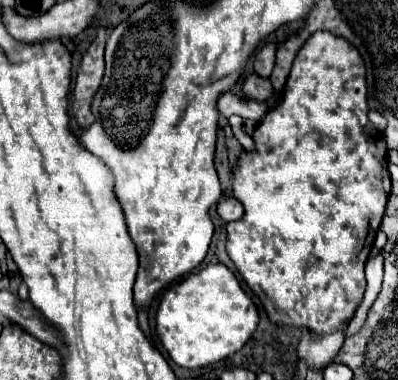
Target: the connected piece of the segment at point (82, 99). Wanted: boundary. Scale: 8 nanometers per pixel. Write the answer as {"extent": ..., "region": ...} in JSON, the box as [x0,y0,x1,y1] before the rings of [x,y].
{"extent":[72,26,106,128],"region":[[[102,26],[96,34],[96,40],[88,48],[88,52],[82,58],[78,76],[76,76],[76,86],[74,86],[74,102],[72,110],[82,128],[88,128],[94,118],[90,112],[90,102],[94,92],[98,90],[102,76],[104,76],[104,44],[106,44],[106,28]]]}

